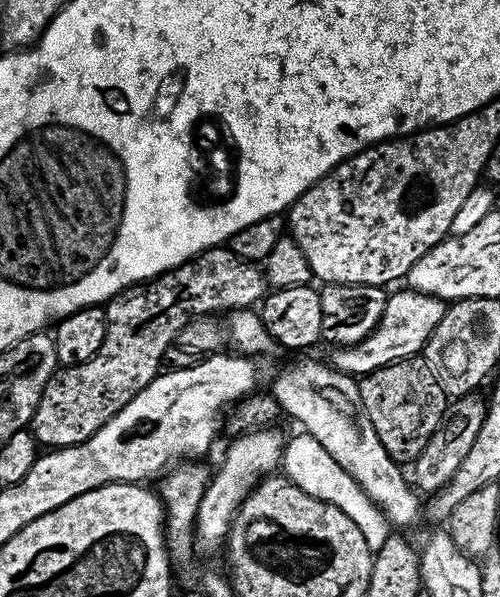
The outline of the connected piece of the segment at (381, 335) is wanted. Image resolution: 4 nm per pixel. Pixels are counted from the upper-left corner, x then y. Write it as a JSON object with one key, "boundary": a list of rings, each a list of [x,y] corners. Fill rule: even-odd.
{"boundary":[[[402,288],[400,292],[392,292],[383,310],[379,326],[372,331],[362,342],[347,345],[335,352],[331,365],[339,372],[353,376],[368,376],[381,371],[382,367],[402,358],[412,356],[423,351],[428,343],[431,332],[444,315],[443,303],[436,297],[416,293],[412,289]]]}

